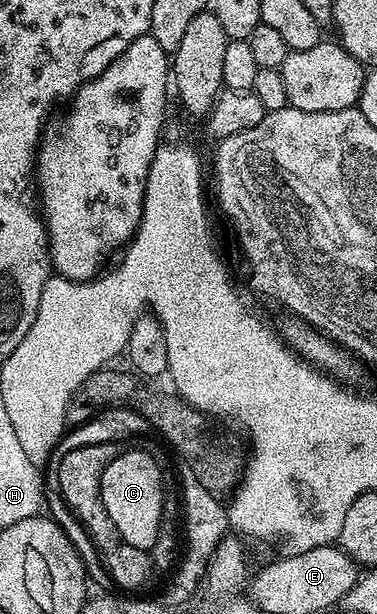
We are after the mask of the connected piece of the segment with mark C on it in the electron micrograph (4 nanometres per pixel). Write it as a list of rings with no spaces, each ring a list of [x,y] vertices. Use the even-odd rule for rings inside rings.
[[[128,450],[120,454],[104,470],[102,475],[102,501],[112,526],[128,546],[150,549],[156,542],[156,534],[162,529],[162,471],[163,465],[157,464],[145,450]]]

